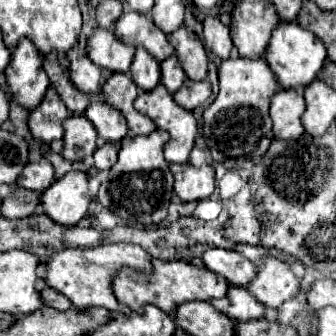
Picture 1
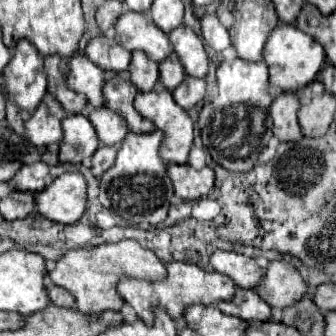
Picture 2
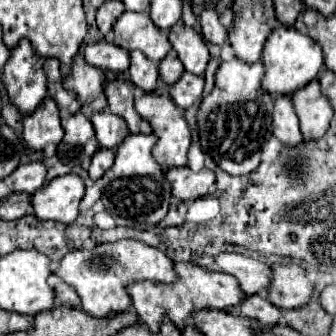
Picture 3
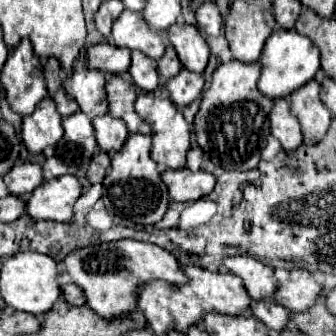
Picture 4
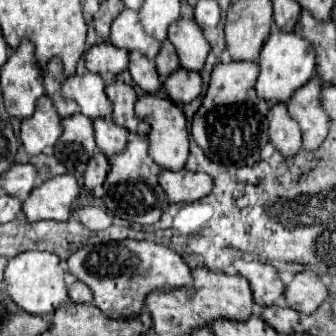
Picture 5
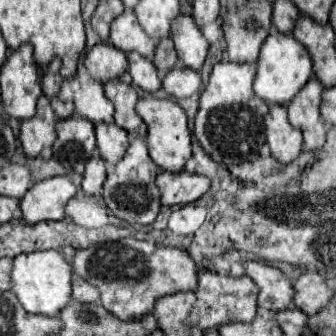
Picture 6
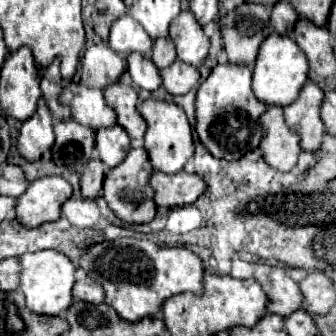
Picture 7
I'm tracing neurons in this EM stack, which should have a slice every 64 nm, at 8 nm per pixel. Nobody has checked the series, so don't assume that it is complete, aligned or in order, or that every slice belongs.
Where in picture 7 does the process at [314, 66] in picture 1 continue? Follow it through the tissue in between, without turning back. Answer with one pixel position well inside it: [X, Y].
[281, 70]

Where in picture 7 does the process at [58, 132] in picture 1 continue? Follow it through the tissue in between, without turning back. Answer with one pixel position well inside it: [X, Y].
[36, 136]

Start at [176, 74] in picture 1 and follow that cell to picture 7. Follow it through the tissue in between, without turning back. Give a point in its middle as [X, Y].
[164, 55]

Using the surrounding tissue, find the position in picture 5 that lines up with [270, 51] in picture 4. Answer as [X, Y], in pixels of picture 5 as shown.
[270, 51]

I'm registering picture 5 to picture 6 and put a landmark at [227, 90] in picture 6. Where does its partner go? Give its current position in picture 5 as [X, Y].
[227, 90]

